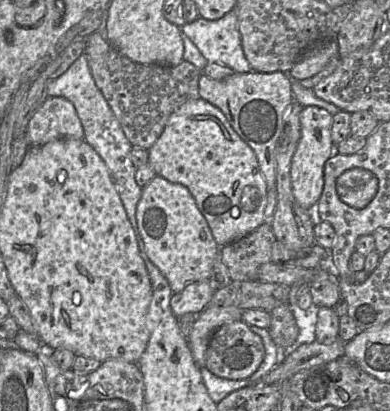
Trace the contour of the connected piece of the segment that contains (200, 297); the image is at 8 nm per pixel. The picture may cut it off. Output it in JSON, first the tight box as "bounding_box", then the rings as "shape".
{"bounding_box":[170,279,214,318],"shape":[[[209,279],[188,284],[181,292],[173,294],[170,306],[173,314],[179,318],[186,313],[201,313],[214,295]]]}

